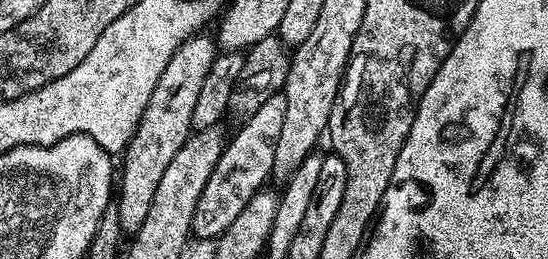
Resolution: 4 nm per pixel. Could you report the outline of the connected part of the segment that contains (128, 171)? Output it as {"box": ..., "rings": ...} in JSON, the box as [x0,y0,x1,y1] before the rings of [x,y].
{"box":[118,32,218,232],"rings":[[[197,32],[179,46],[162,76],[158,76],[158,84],[126,145],[124,172],[118,176],[120,222],[125,231],[134,232],[142,220],[146,220],[146,212],[150,212],[154,192],[166,173],[166,167],[170,160],[174,160],[178,148],[186,144],[189,134],[193,133],[194,104],[198,101],[198,92],[202,92],[202,80],[206,80],[218,56],[217,43],[213,39],[212,42],[204,32]]]}

